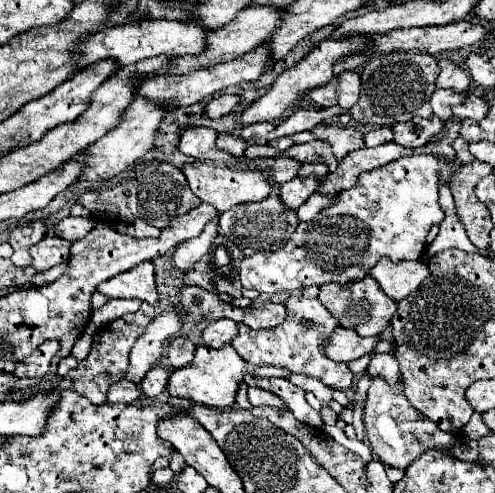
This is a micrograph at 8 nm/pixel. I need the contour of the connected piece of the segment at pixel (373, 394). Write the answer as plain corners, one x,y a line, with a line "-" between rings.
375,376
371,380
369,392
367,392
367,400
365,400
365,414
363,414
363,422
365,422
365,434
369,438
369,444
373,448
373,452
379,456
379,460
385,466
397,468
397,470
407,470
425,450
429,448
437,448
437,450
451,450
459,438
459,432
443,432
439,430
439,426
421,416
421,412
417,412
405,392
403,392
403,378
399,376
397,384
387,384
387,380
383,376

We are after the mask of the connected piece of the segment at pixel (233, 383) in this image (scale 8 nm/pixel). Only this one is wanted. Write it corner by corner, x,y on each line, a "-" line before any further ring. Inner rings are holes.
225,344
223,348
207,348
207,346
197,346
195,358
189,364
189,368
175,370
169,376
167,390
171,396
181,396
189,398
193,402
199,402
203,406
211,408
229,408
235,404
235,396
239,386
245,382
247,376
247,362
235,352
231,344

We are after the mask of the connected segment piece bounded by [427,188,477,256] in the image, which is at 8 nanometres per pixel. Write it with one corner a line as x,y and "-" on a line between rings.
441,188
441,206
445,210
445,220
439,224
437,238
427,246
427,254
433,256
439,250
453,248
453,246
457,246
465,252
477,252
477,248
467,240
465,228
463,228
461,220
457,218
455,206
453,206
453,196
451,196
449,188

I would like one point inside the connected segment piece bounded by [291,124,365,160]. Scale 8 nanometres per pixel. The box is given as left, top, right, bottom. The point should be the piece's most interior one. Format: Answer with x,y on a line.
343,139

